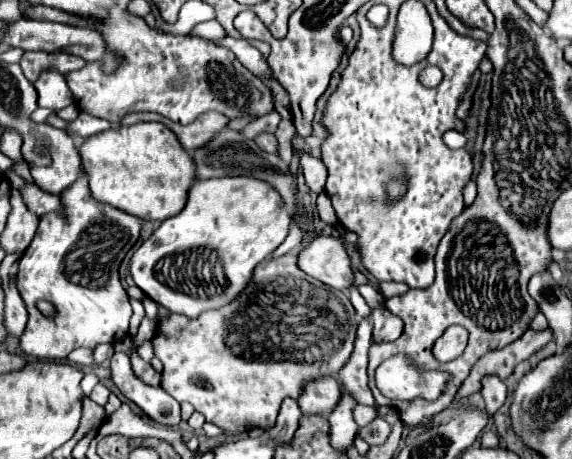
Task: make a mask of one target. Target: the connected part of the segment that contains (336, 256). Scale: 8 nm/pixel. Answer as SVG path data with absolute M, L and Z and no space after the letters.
M320 235L298 257L298 267L310 277L332 289L348 289L354 283L354 271L344 243L332 235Z

